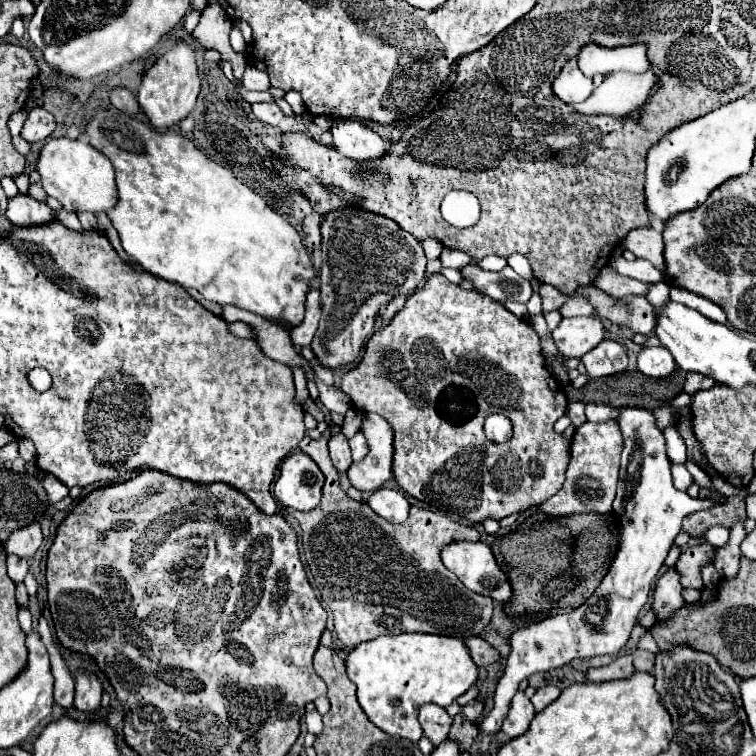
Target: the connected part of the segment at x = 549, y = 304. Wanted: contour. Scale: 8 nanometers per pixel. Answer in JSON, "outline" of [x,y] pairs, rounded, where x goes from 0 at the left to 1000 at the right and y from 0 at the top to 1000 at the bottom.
{"outline":[[[714,376],[714,392],[717,392],[717,413],[741,410],[741,405],[749,397],[749,392],[743,392],[741,384],[728,376]]]}

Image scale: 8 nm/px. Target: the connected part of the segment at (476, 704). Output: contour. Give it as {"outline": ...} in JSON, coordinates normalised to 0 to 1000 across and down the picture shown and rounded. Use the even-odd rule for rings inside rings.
{"outline":[[[630,923],[627,929],[622,929],[622,931],[616,931],[616,934],[611,937],[614,947],[616,947],[619,952],[624,952],[624,955],[638,944],[638,939],[640,939],[640,923]]]}

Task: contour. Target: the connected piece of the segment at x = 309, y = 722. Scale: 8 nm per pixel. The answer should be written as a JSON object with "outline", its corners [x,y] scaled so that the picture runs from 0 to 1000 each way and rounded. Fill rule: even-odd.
{"outline":[[[415,939],[415,942],[407,942],[407,944],[402,947],[402,955],[405,955],[405,963],[407,963],[410,971],[421,974],[421,971],[426,968],[426,947],[423,947],[418,939]]]}

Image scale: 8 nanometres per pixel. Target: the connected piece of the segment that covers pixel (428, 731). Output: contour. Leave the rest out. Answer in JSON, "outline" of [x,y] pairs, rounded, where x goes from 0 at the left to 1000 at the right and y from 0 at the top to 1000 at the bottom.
{"outline":[[[561,931],[556,937],[556,958],[561,966],[561,974],[569,976],[574,987],[587,981],[593,976],[593,966],[598,960],[598,950],[593,942],[577,931]]]}

